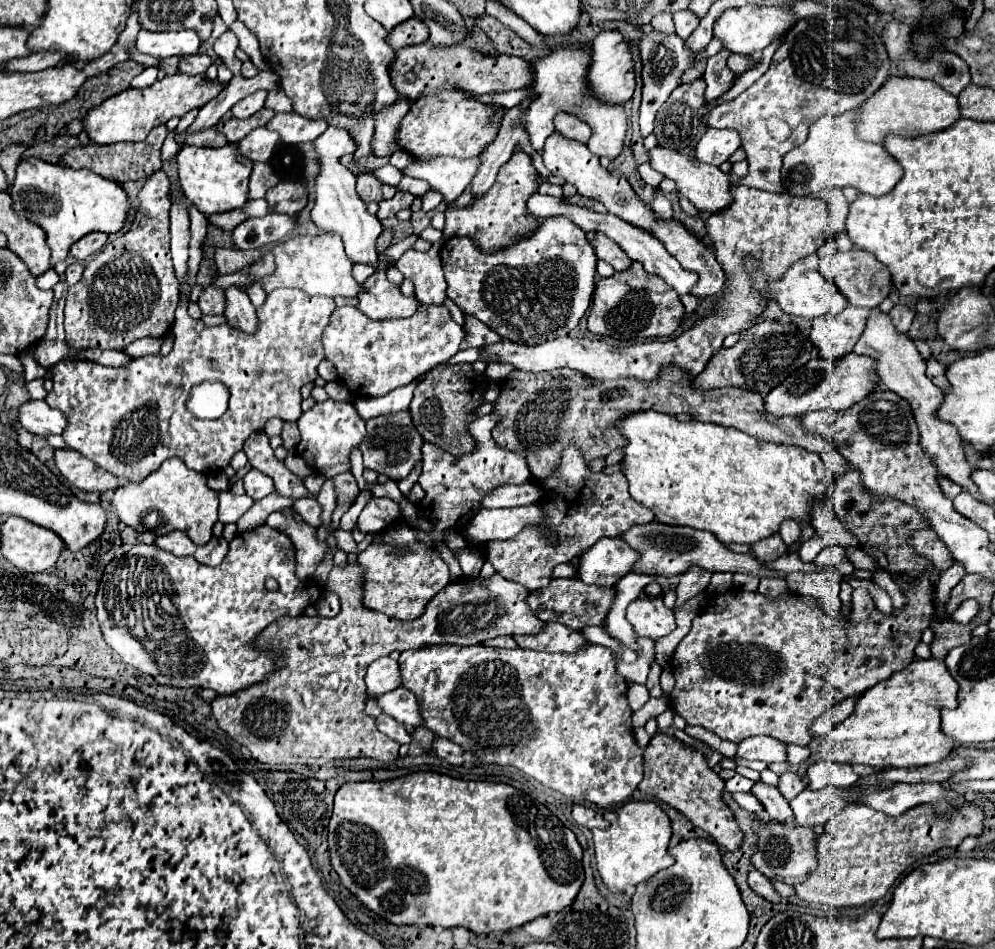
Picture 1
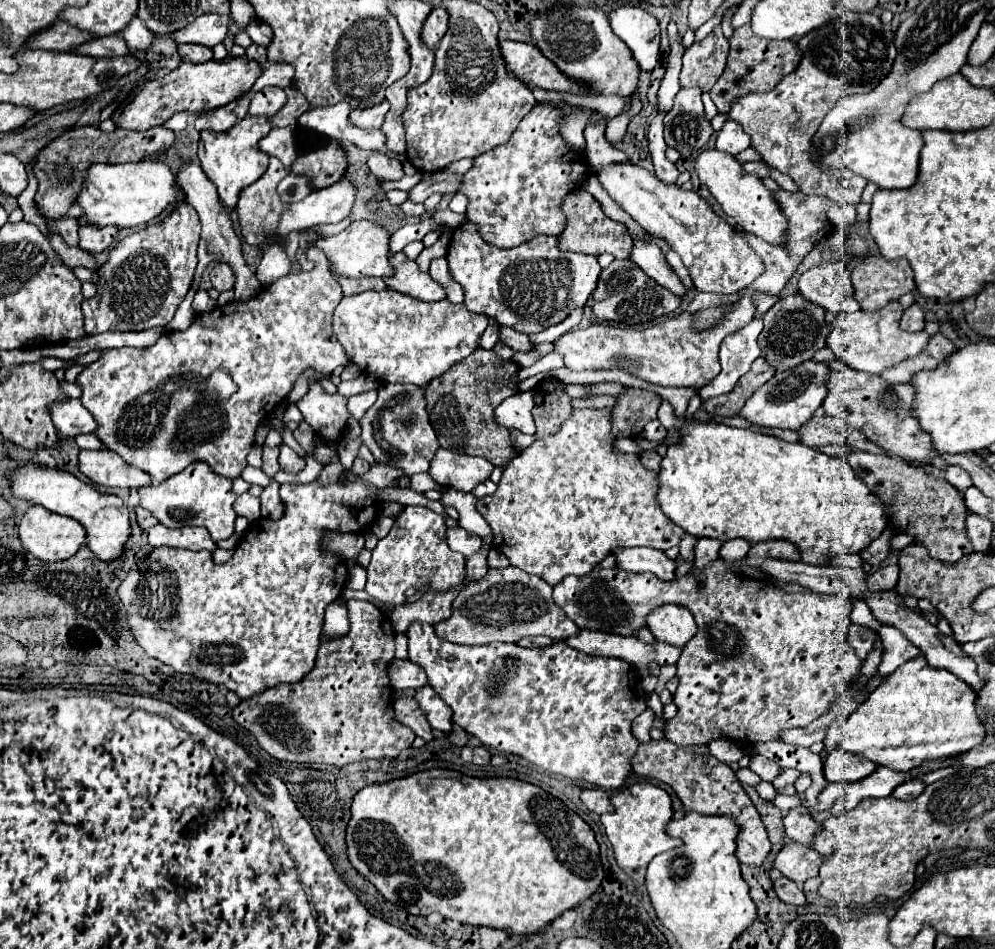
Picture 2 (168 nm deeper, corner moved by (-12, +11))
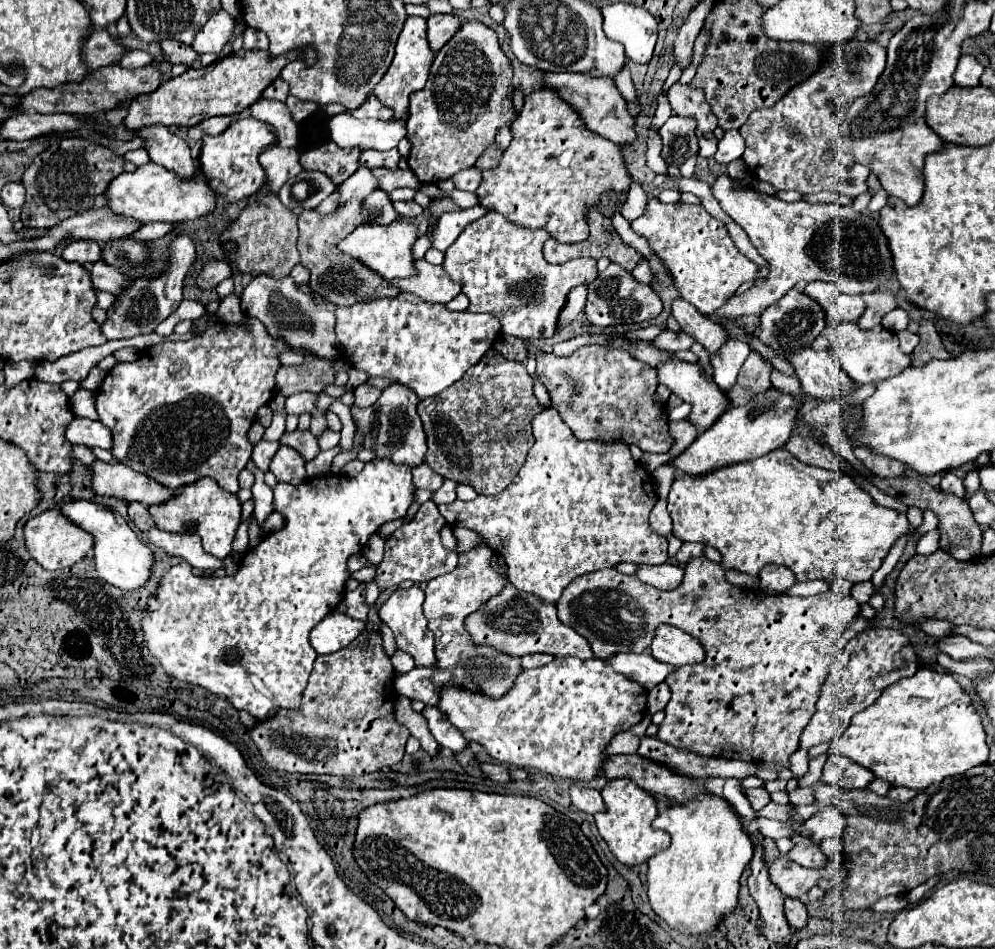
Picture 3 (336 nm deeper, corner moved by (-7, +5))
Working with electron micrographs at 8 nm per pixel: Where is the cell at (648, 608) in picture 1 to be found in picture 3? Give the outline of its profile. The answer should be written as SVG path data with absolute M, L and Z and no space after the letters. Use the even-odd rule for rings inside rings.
M661 625L655 631L655 639L651 643L651 655L657 661L681 667L687 663L699 663L705 659L705 651L701 643L689 633L673 627Z

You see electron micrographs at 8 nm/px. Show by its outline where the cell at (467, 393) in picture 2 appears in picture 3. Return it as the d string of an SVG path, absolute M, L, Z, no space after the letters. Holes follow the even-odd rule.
M499 355L494 360L483 357L477 365L465 371L465 375L457 383L453 383L453 387L441 391L441 395L423 399L417 407L419 417L425 425L429 447L425 463L445 479L473 485L473 489L483 495L497 495L515 479L527 457L527 451L533 447L529 423L537 415L537 411L543 409L533 395L533 379L529 377L525 365L507 361Z

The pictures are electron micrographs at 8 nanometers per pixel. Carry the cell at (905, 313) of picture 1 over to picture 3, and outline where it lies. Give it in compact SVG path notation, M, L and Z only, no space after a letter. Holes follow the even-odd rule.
M899 331L897 337L899 337L899 341L901 341L901 351L905 351L907 355L909 355L909 353L917 347L917 343L919 343L919 337L917 337L915 333L909 333L909 331Z

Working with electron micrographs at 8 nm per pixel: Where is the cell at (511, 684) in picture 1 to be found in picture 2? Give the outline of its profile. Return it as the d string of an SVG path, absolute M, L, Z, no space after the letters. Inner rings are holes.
M410 623L406 629L406 637L408 637L408 653L410 653L410 661L418 663L420 667L424 667L426 675L428 675L428 685L442 697L442 701L452 707L454 717L452 721L456 725L460 725L466 733L474 735L476 739L480 739L482 745L490 747L490 749L498 749L502 753L510 753L510 755L518 755L528 759L530 763L556 773L556 775L564 775L570 779L582 779L588 781L600 789L620 789L624 787L626 777L630 775L632 767L630 767L630 757L634 757L636 749L638 749L638 741L632 737L630 727L632 721L646 709L646 701L642 699L642 695L638 695L638 679L636 679L636 669L634 665L622 661L622 659L606 659L606 657L592 657L586 655L582 651L572 649L570 645L566 645L564 641L554 643L552 647L534 647L534 649L524 649L516 643L494 643L494 645L476 645L476 647L468 647L468 645L456 645L456 643L448 643L436 637L434 627L430 623Z

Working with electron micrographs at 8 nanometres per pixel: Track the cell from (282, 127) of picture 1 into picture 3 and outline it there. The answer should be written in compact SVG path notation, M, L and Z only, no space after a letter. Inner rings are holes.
M349 111L329 117L327 129L339 147L357 147L361 151L389 151L405 137L405 121L353 119Z

